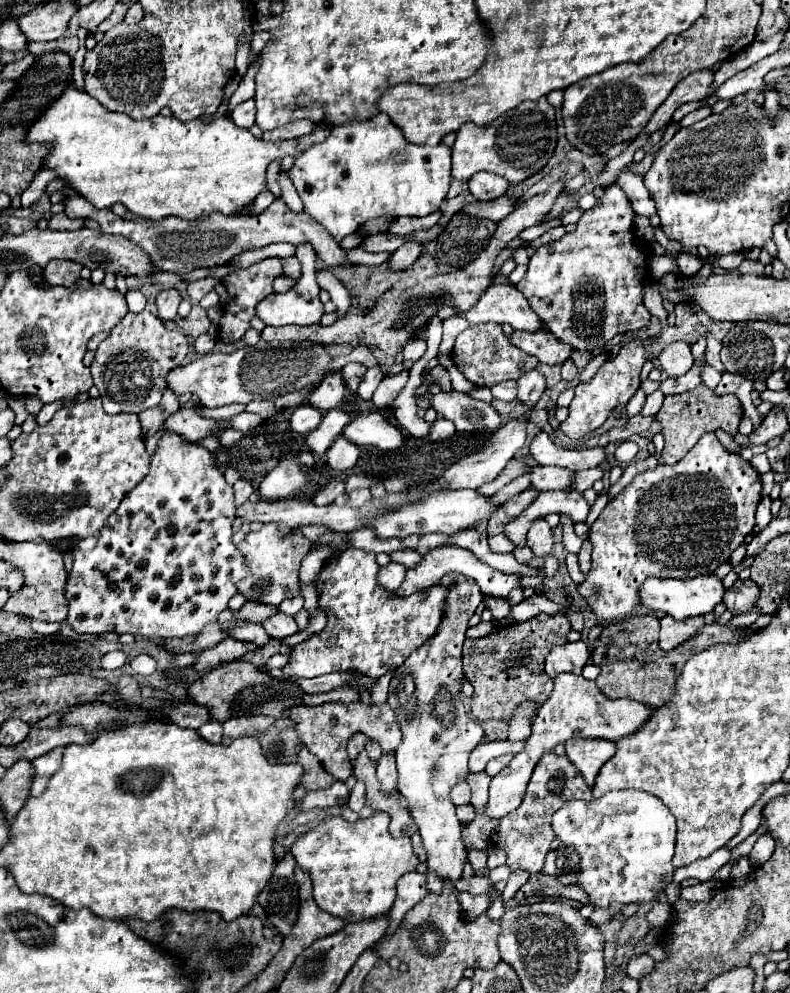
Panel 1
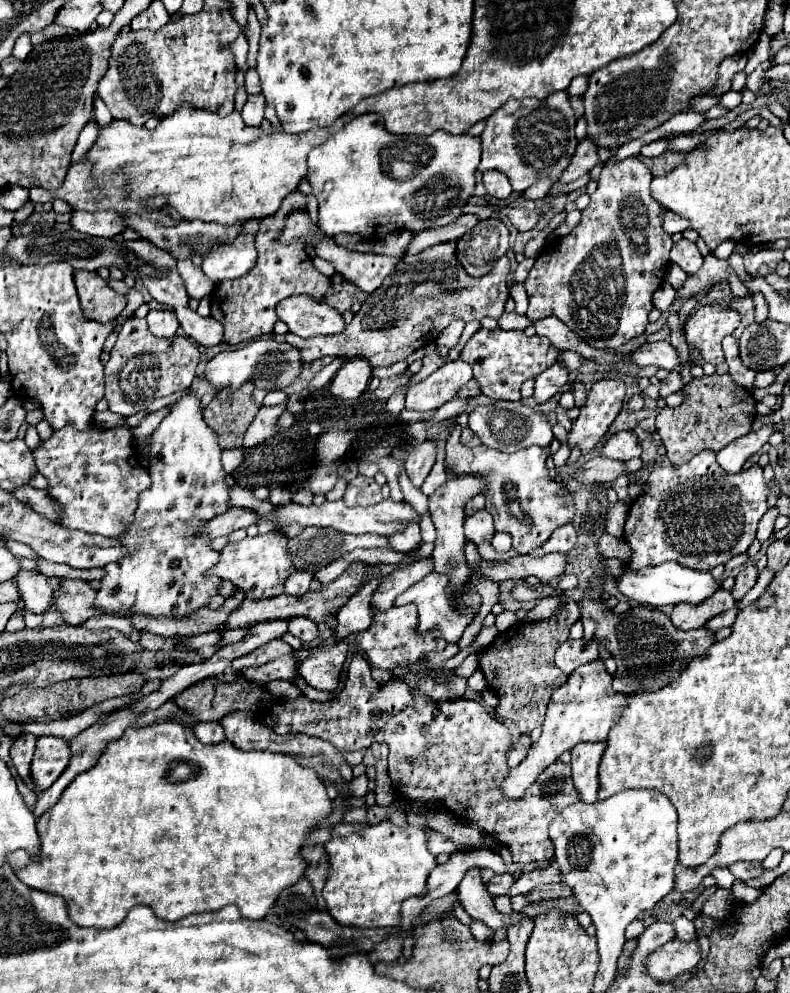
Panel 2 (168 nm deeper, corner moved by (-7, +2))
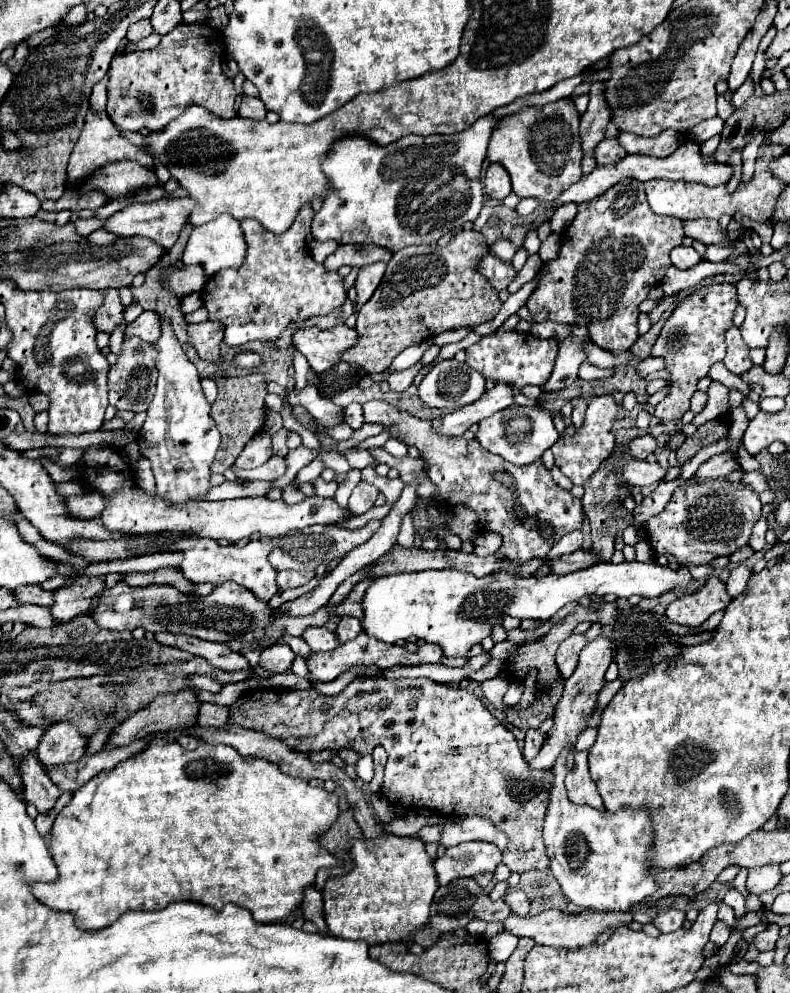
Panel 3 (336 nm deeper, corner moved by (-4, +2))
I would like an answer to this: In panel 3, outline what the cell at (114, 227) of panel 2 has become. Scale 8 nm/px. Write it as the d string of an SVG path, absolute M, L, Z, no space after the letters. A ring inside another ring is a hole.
M181 197L181 199L159 199L153 203L131 203L125 209L113 213L109 219L105 219L105 231L115 233L119 237L147 237L151 241L157 241L159 245L165 245L167 249L171 249L179 237L179 231L183 227L183 223L187 221L191 209L195 207L197 201L191 201L189 197Z

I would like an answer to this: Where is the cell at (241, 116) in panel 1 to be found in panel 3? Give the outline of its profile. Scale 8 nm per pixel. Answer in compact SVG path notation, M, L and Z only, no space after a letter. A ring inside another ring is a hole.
M245 95L243 101L241 101L241 107L239 107L239 115L241 115L243 119L259 121L259 119L265 119L267 109L265 109L265 105L263 105L261 99L257 99L257 97L247 97L247 95Z

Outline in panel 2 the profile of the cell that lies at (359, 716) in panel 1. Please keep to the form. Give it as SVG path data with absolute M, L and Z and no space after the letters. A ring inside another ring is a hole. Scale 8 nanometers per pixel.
M356 653L350 663L344 689L332 701L326 703L310 701L306 695L298 699L272 699L270 703L264 705L264 709L256 711L256 717L278 735L306 733L330 741L342 753L368 749L372 743L386 743L390 747L390 779L396 791L404 799L422 801L426 809L430 807L446 809L452 815L456 815L456 819L462 821L470 819L490 837L504 843L512 853L512 861L520 865L554 857L554 845L548 839L548 825L566 805L578 801L576 787L572 785L570 765L564 765L562 761L556 761L548 769L544 769L544 773L538 775L536 783L528 787L524 797L520 799L504 797L500 783L494 781L494 775L508 775L506 755L513 743L510 729L498 719L494 719L480 703L472 699L462 697L462 699L434 701L426 695L414 693L402 679L390 679L384 685L374 681L370 675L370 665L364 661L360 653Z

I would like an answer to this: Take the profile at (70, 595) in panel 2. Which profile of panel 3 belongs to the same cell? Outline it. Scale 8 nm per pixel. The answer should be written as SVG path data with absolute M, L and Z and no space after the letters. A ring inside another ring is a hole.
M361 571L351 575L347 581L343 581L337 591L333 593L331 601L321 607L317 613L307 617L273 617L273 609L267 607L265 601L259 601L253 593L249 593L245 587L237 583L223 583L217 585L215 591L207 597L193 597L183 595L175 587L169 585L149 585L149 587L129 587L127 583L119 581L115 587L105 589L101 597L97 597L97 609L93 609L91 619L101 629L113 629L113 631L133 631L137 627L143 627L151 633L185 633L191 637L207 639L207 641L229 641L229 639L241 639L241 641L257 641L257 639L269 639L275 641L281 635L301 635L307 627L321 627L331 619L333 605L341 605L349 591L355 587L355 583L361 579Z

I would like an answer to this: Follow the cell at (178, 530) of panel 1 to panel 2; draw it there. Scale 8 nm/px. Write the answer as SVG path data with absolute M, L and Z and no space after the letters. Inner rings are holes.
M188 393L178 401L174 401L172 405L168 405L168 413L162 419L160 427L152 433L148 445L150 445L148 471L152 477L152 487L140 493L136 523L130 525L130 529L120 535L120 541L128 541L128 545L132 545L132 555L124 557L124 561L104 567L108 575L102 579L102 587L98 589L96 597L96 607L102 609L106 615L124 617L132 613L144 613L150 617L158 615L180 617L208 605L208 599L212 595L218 595L220 579L204 575L204 571L216 565L218 551L210 549L210 539L200 537L196 529L200 529L204 521L210 521L212 517L224 513L230 507L230 497L228 485L224 481L226 471L222 469L220 463L222 449L218 445L218 435L206 425L202 417L200 397Z

